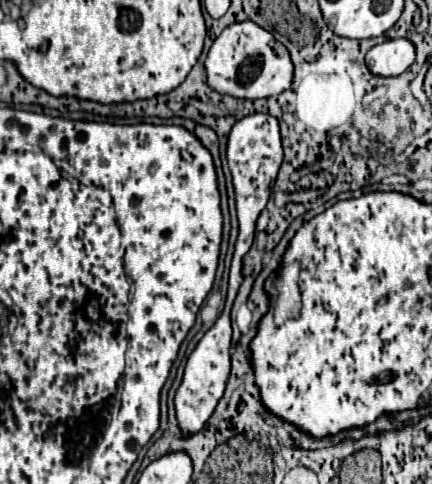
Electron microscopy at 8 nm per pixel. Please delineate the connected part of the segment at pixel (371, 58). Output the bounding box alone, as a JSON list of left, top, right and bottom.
[365,37,415,77]

